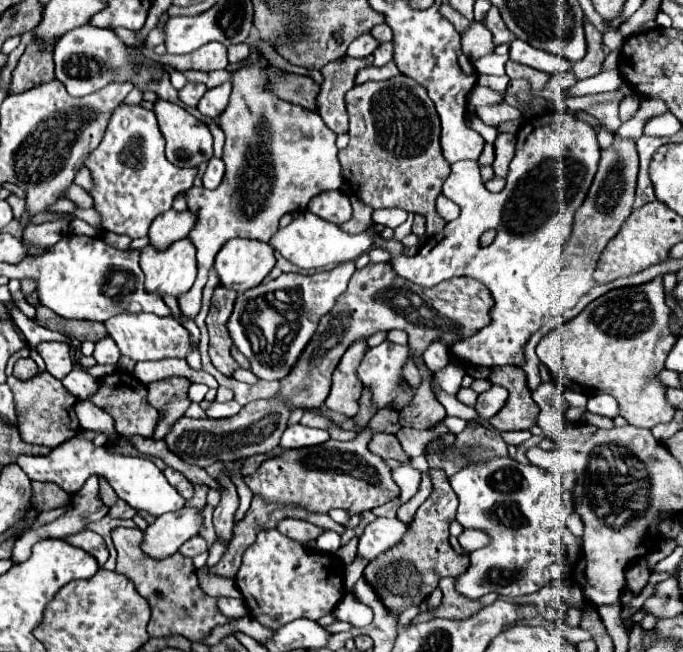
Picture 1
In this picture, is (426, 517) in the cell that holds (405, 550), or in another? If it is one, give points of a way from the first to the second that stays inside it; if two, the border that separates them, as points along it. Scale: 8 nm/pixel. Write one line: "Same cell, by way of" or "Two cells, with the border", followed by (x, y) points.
Same cell, by way of (419, 534)

